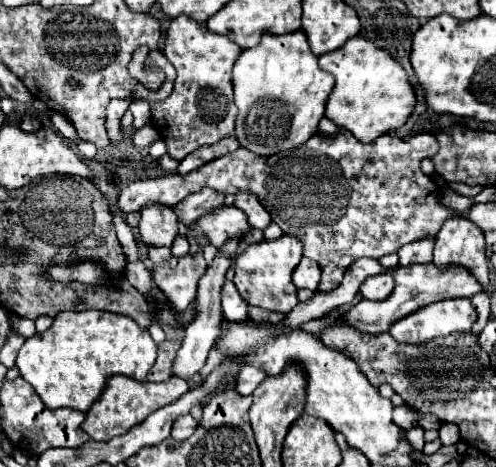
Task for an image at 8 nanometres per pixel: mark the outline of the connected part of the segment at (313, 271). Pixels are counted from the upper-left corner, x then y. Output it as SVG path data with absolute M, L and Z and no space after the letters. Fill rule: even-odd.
M303 257L301 263L297 265L295 273L293 273L293 283L295 283L297 287L317 291L319 281L321 281L321 267L319 267L313 259Z

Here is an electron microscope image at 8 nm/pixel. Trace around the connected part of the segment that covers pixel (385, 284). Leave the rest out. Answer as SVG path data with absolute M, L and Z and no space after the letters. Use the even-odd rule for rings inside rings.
M375 275L375 277L369 277L359 293L363 299L369 299L369 301L381 301L381 299L387 299L393 291L393 277L391 275Z

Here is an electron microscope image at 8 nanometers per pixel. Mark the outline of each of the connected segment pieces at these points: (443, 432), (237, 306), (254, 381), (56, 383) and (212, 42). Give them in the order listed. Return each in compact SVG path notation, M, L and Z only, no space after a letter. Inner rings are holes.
M445 423L439 427L439 439L443 445L455 445L459 441L459 427L453 423Z
M225 281L223 291L221 291L221 305L223 305L225 319L247 321L247 303L241 299L233 281Z
M243 365L239 369L239 375L237 375L237 385L235 385L235 391L241 393L241 395L251 395L255 391L255 387L265 379L265 371L257 369L257 367L251 367L251 365Z
M91 309L91 311L61 311L45 333L35 333L23 343L23 347L19 349L17 367L21 371L21 377L31 383L35 393L49 409L69 407L87 413L89 407L101 397L103 387L111 375L121 373L137 381L145 381L145 375L153 367L155 359L157 345L153 343L147 329L141 329L137 323L133 323L133 319L125 315Z
M179 15L171 21L163 53L175 67L177 81L165 101L151 101L151 123L167 143L167 153L173 159L181 161L191 151L233 135L237 107L233 103L231 69L241 51L237 43L223 35L213 35L205 23L197 23L187 15Z

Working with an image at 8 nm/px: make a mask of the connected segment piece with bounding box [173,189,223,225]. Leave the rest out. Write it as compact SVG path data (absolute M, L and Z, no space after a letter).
M201 189L199 193L193 193L189 197L185 197L179 205L175 205L175 213L177 217L185 223L191 225L193 221L197 221L201 215L217 209L223 205L223 195L213 191L213 189Z

